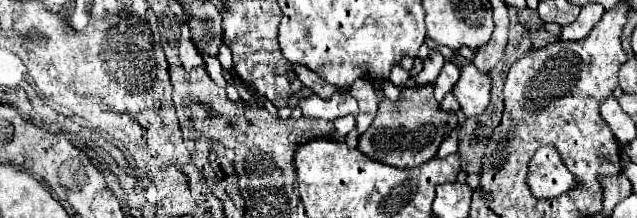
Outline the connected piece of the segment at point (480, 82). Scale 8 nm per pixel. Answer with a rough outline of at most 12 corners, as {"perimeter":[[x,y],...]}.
{"perimeter":[[472,62],[462,68],[454,96],[468,118],[490,102],[492,76]]}

